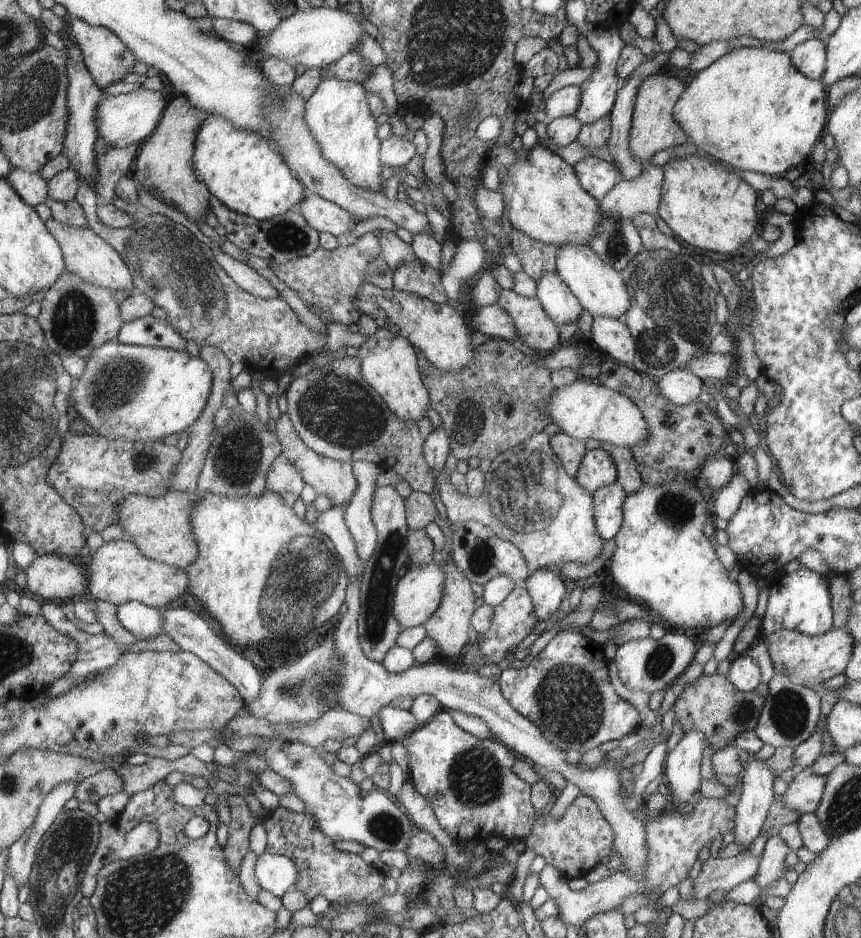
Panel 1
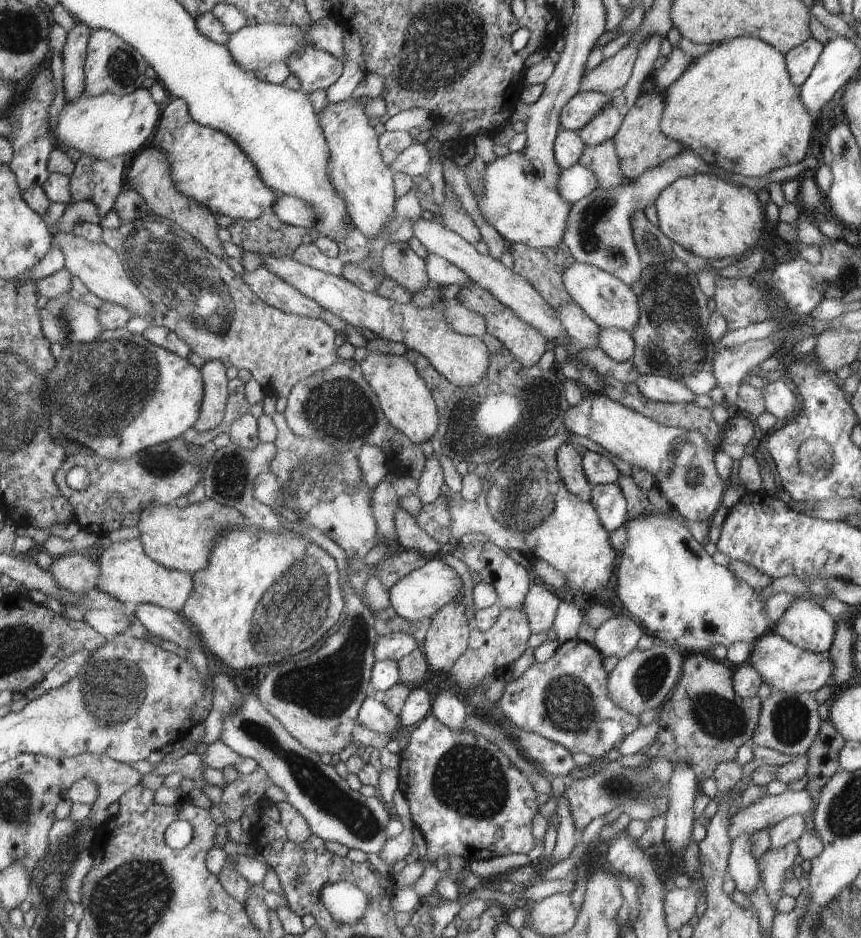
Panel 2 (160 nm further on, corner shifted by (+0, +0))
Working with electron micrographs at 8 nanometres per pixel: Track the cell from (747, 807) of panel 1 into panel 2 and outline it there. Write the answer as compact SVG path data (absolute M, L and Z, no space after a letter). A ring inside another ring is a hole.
M740 834L732 840L727 871L736 884L736 889L748 896L758 890L760 882L758 860L752 855L750 837L748 834Z

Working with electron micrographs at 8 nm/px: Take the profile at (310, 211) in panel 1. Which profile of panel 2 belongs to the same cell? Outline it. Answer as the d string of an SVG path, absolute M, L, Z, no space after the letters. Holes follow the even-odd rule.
M278 195L278 202L272 206L271 210L282 222L306 229L313 229L318 218L312 204L286 195Z

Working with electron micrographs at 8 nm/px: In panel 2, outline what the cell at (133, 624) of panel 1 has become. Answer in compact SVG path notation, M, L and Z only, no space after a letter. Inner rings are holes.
M124 603L122 610L86 609L83 611L86 624L92 626L98 634L106 636L107 641L114 640L118 634L128 631L130 620L136 620L136 605Z

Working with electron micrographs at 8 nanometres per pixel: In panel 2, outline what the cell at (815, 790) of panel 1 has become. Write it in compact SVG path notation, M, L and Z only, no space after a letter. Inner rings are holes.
M805 789L800 792L788 790L778 796L767 794L730 818L730 839L738 838L740 834L751 836L760 830L772 829L794 814L800 814L804 818L807 830L814 830L812 820L816 805L810 792Z

